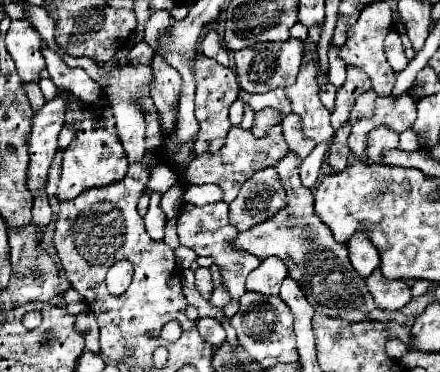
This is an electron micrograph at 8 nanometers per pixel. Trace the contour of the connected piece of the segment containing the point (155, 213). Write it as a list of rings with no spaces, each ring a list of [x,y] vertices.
[[[158,193],[150,195],[150,209],[148,209],[148,215],[144,217],[146,231],[148,231],[148,235],[154,241],[162,241],[164,239],[164,227],[166,227],[166,215],[160,209],[160,199],[162,197]]]

